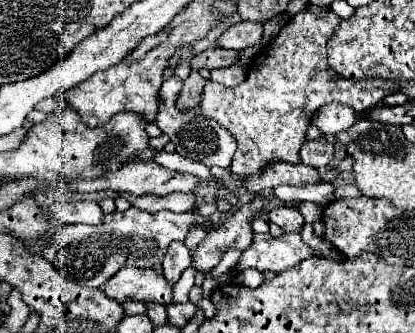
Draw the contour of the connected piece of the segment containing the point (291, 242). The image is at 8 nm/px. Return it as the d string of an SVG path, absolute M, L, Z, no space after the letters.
M283 233L277 239L271 235L255 235L249 249L243 251L239 261L225 275L219 277L219 283L231 281L235 273L241 273L245 269L257 269L259 273L281 273L311 255L313 251L301 241L299 233Z

